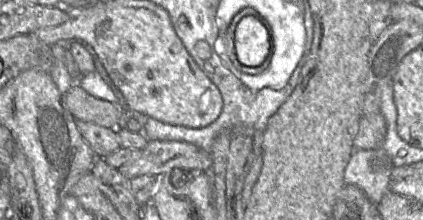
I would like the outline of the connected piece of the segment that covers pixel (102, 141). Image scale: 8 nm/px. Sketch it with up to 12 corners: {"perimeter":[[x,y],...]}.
{"perimeter":[[75,120],[97,158],[120,148],[117,128]]}

